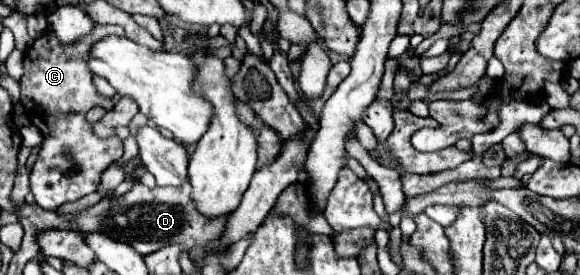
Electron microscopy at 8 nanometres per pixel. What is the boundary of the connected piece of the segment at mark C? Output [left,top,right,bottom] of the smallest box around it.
[19,23,123,211]

